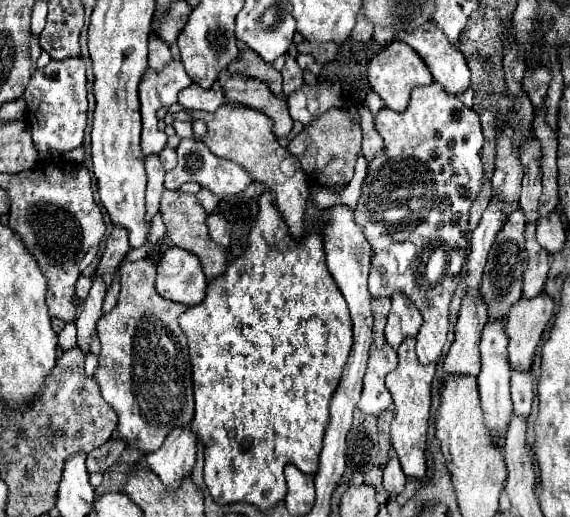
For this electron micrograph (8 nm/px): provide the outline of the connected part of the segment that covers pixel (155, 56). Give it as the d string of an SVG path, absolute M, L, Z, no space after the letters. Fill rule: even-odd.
M158 37L150 41L150 69L152 71L162 71L164 65L168 65L172 61L172 53L168 49L168 45L164 41L160 41Z

